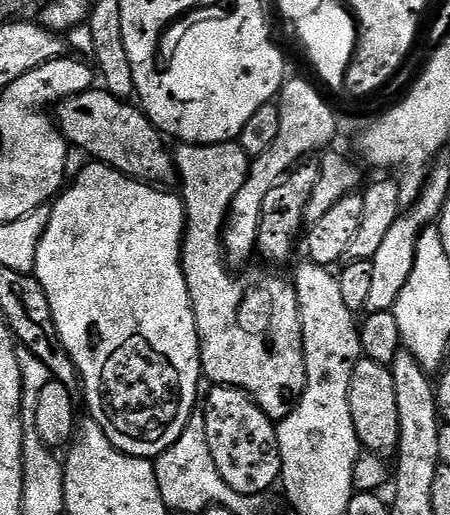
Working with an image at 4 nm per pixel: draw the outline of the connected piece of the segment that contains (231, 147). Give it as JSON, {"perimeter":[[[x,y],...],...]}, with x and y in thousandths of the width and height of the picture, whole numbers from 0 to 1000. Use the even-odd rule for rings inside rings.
{"perimeter":[[[411,276],[396,287],[402,289],[391,289],[389,317],[398,328],[400,355],[411,355],[411,546],[438,619],[438,647],[447,658],[447,718],[453,736],[473,738],[464,742],[482,750],[538,753],[609,819],[620,819],[638,812],[647,796],[660,792],[660,783],[667,781],[673,757],[682,750],[678,666],[669,647],[669,612],[653,546],[631,544],[616,528],[536,524],[524,536],[522,530],[509,528],[511,515],[496,495],[496,452],[504,441],[509,414],[553,344],[558,305],[527,276]]]}

